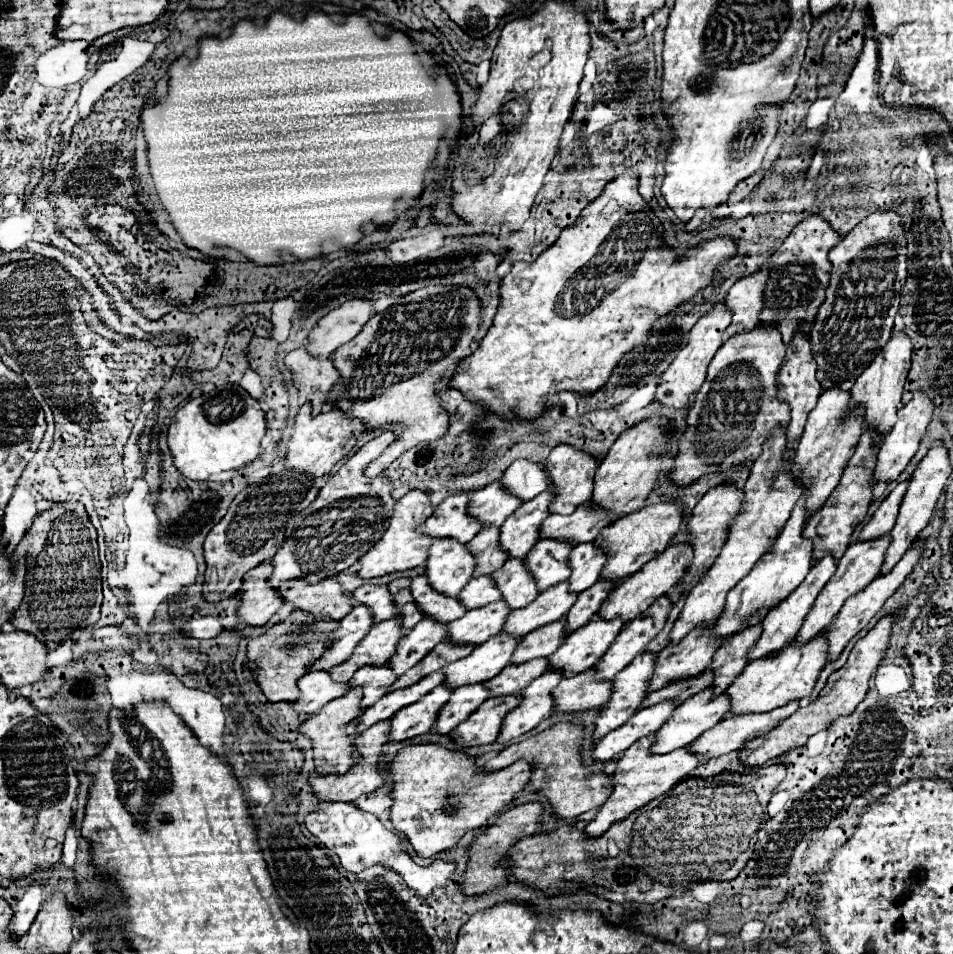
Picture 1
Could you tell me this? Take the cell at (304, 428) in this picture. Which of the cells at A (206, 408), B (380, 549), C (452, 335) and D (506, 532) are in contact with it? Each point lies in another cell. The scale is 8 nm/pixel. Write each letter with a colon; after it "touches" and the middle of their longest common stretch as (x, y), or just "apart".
A: apart
B: apart
C: touches (350, 415)
D: apart

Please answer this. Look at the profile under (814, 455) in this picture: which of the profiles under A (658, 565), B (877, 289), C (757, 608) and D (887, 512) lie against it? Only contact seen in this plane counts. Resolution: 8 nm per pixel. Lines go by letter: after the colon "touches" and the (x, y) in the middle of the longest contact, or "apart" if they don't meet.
A: apart
B: touches (837, 387)
C: touches (806, 501)
D: apart

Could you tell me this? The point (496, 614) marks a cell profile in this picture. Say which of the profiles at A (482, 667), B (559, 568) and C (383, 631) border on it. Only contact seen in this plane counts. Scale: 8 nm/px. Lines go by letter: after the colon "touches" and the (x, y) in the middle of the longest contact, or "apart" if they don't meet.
A: touches (488, 639)
B: apart
C: apart

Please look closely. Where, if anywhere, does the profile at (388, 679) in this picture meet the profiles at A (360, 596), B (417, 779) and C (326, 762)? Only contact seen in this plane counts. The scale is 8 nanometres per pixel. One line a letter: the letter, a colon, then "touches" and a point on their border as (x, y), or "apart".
A: apart
B: apart
C: touches (362, 695)

